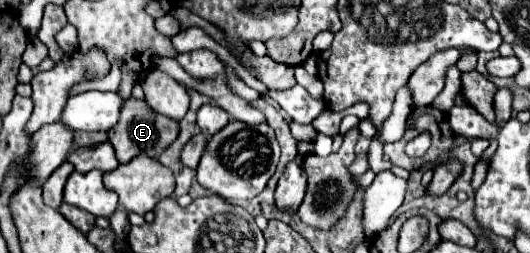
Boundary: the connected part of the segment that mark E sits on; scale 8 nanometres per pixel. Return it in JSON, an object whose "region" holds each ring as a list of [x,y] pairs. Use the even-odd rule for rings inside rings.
{"region":[[[128,98],[122,104],[118,122],[108,130],[108,140],[114,146],[116,158],[120,160],[120,164],[126,164],[140,154],[146,154],[150,158],[158,158],[178,138],[178,132],[180,132],[180,126],[176,120],[166,118],[166,116],[150,110],[150,106],[146,106],[144,100]]]}

